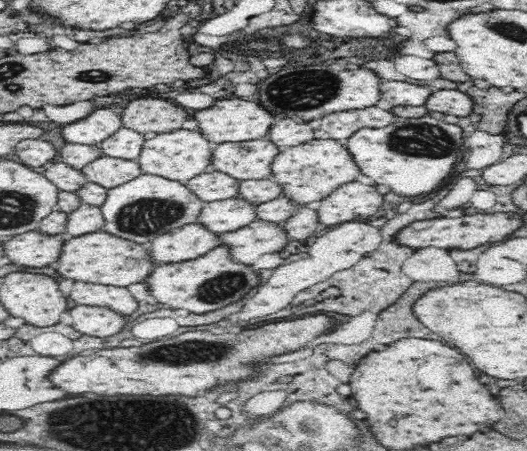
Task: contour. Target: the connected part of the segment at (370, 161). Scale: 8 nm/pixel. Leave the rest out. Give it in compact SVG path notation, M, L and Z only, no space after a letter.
M427 115L401 118L387 127L362 127L347 141L347 147L361 168L361 171L372 177L376 184L389 185L399 195L421 195L435 191L439 183L443 183L455 169L455 161L459 159L461 149L465 148L461 123L453 124Z

